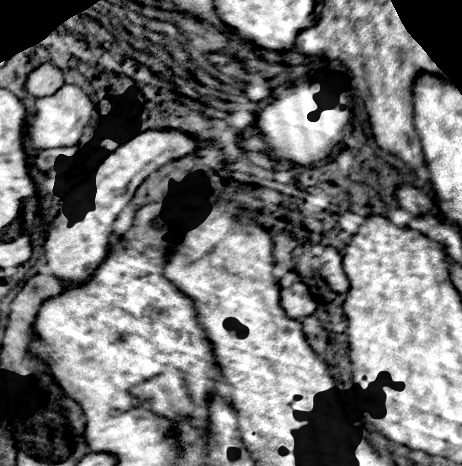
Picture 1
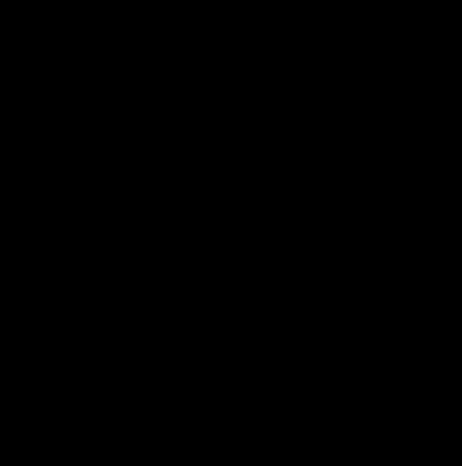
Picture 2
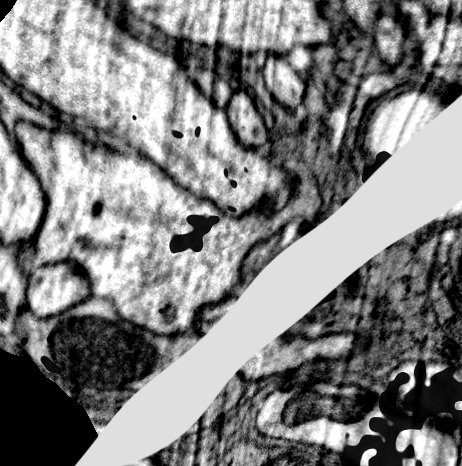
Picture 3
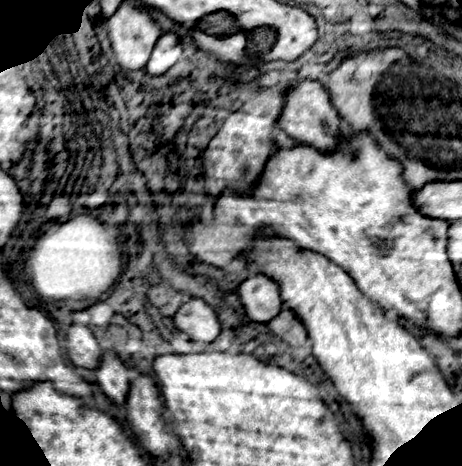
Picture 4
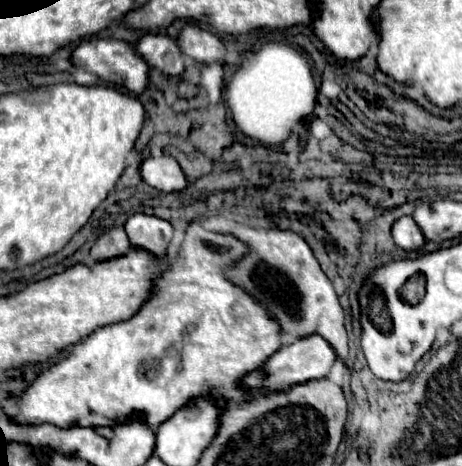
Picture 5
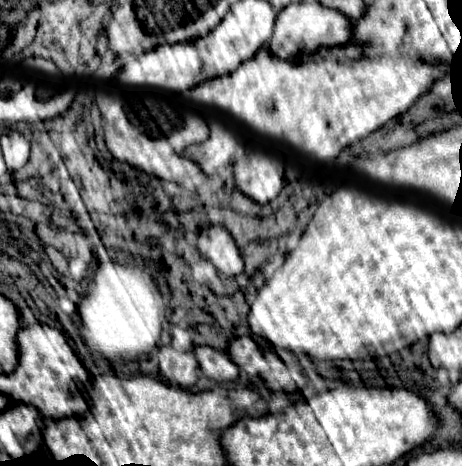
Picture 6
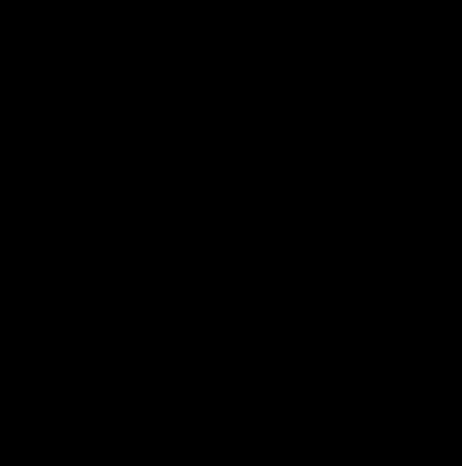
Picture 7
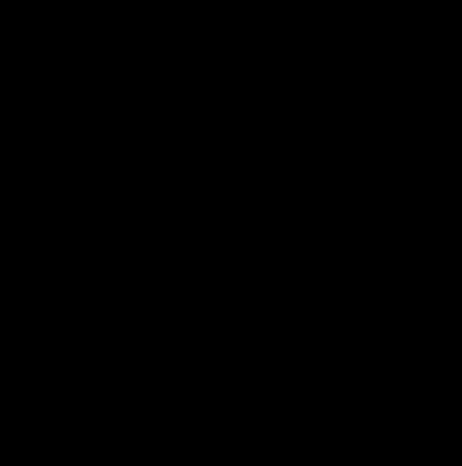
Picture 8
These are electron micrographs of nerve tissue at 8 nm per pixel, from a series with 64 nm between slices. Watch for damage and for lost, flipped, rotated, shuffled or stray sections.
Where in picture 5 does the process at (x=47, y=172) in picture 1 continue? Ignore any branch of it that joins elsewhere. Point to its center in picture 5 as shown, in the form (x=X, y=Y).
(x=408, y=236)

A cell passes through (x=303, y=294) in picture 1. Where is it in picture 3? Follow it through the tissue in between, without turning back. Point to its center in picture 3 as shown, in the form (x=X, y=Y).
(x=246, y=123)

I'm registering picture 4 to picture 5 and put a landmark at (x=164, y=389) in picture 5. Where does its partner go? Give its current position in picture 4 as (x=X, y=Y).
(x=398, y=229)

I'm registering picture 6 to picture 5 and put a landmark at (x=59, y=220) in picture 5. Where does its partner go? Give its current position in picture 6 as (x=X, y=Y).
(x=350, y=218)

